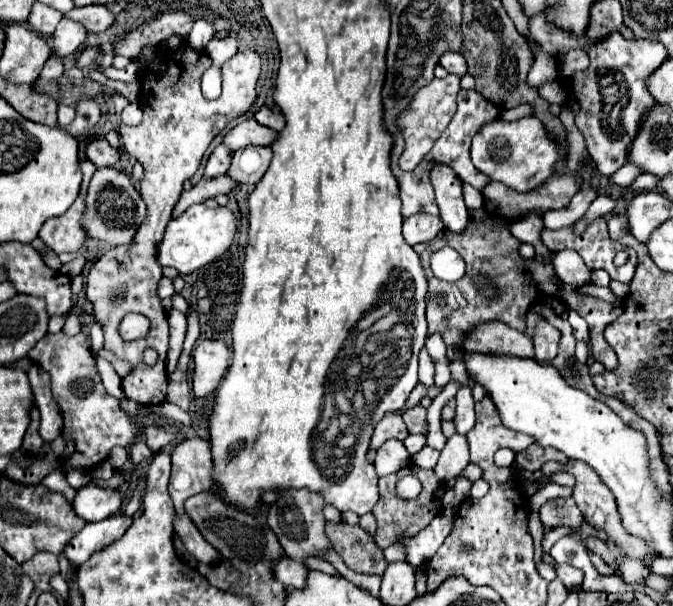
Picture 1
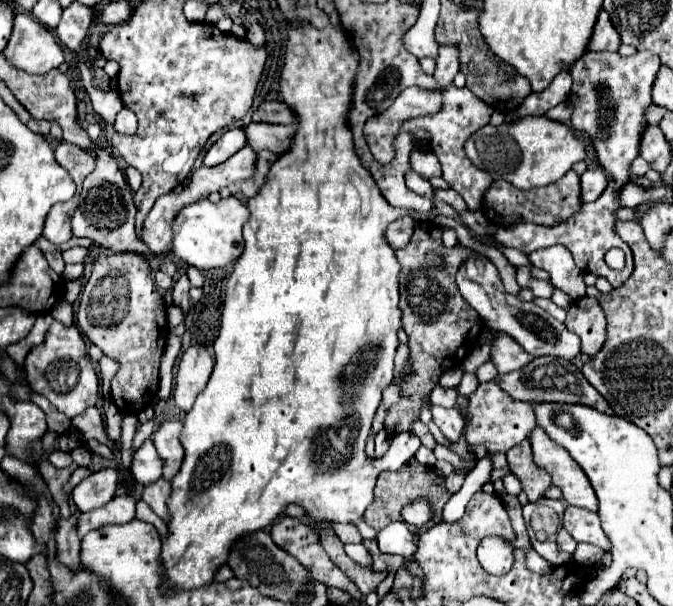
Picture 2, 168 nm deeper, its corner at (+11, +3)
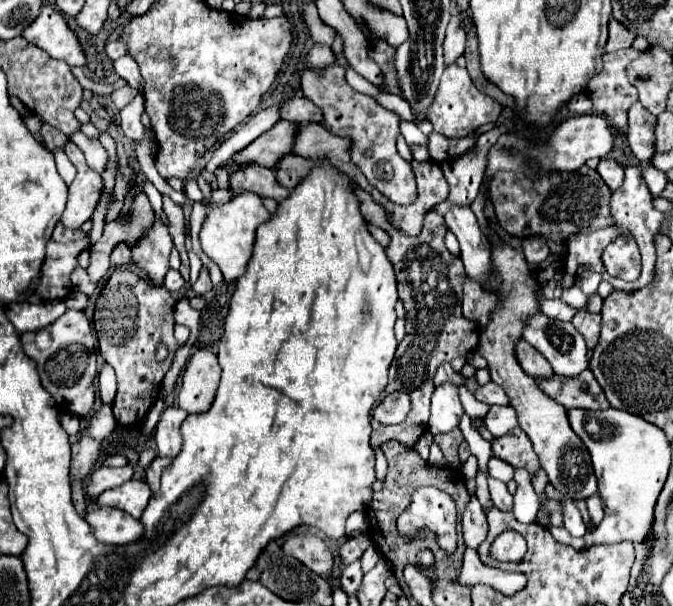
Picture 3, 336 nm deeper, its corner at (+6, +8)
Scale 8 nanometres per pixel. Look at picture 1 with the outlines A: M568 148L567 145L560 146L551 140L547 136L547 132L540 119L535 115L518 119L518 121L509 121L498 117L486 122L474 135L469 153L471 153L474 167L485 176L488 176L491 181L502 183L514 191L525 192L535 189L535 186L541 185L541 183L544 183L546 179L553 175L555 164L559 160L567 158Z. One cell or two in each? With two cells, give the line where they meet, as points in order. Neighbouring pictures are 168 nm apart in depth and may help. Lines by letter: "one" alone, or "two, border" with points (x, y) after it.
A: one

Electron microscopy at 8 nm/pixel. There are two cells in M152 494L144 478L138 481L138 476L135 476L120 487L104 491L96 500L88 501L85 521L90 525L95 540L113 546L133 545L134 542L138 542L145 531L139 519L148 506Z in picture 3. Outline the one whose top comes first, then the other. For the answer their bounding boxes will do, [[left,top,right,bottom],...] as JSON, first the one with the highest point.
[[95,476,153,519],[85,500,145,546]]

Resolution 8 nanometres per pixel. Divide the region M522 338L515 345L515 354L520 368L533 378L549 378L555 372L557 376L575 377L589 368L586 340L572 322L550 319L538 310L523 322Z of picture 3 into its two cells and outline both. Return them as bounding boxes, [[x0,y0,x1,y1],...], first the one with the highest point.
[[522,310,589,377],[515,338,553,378]]

